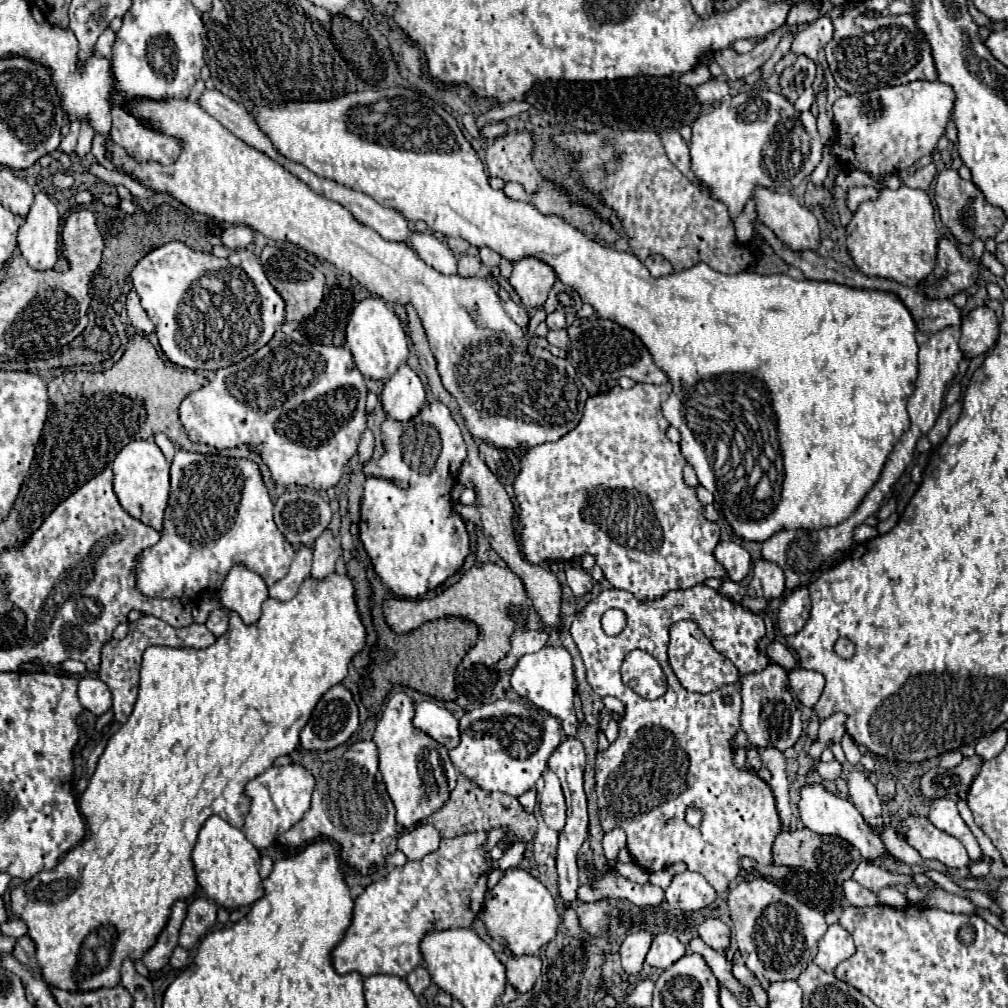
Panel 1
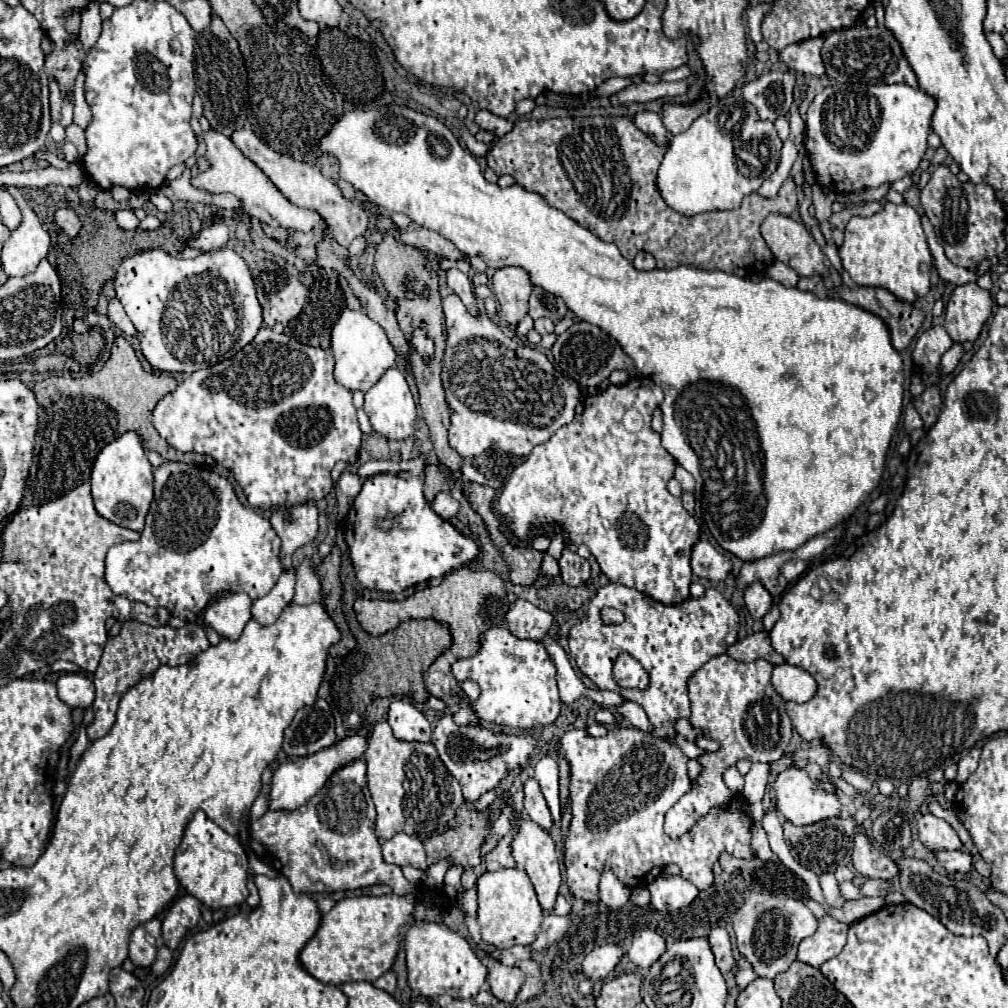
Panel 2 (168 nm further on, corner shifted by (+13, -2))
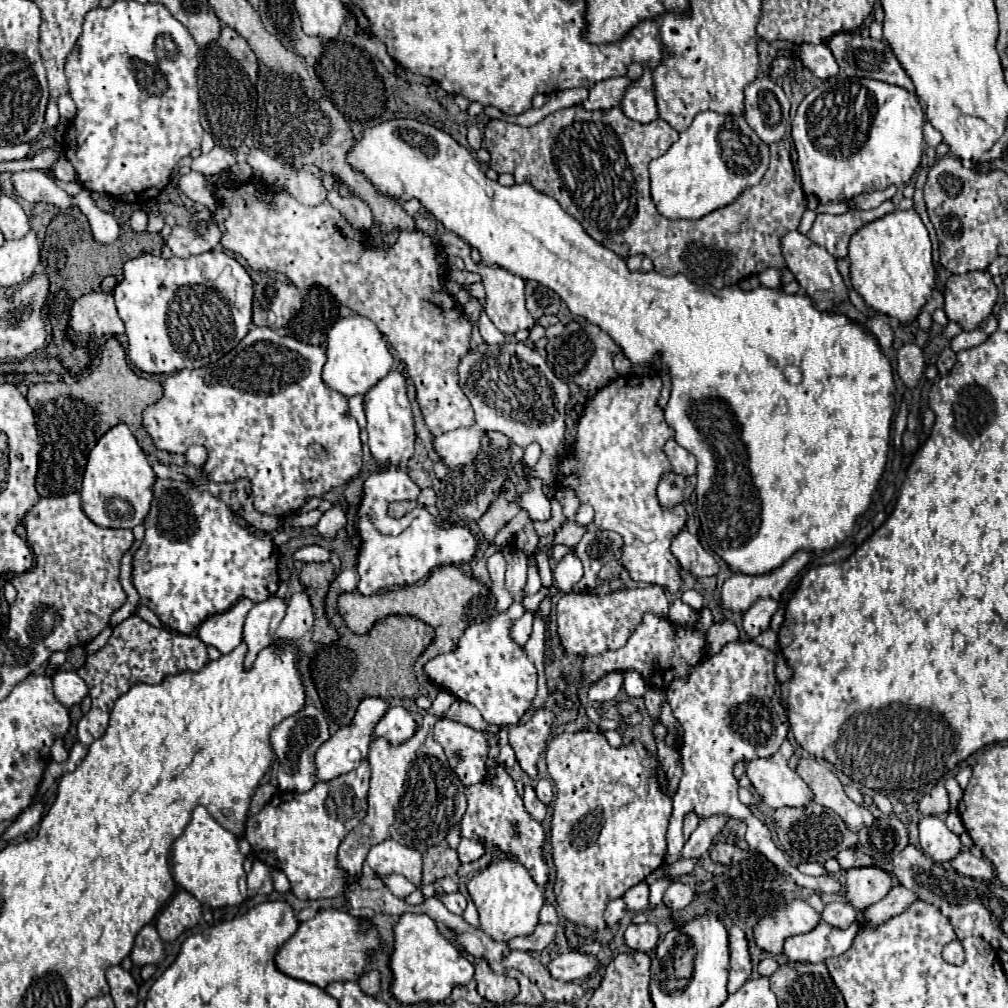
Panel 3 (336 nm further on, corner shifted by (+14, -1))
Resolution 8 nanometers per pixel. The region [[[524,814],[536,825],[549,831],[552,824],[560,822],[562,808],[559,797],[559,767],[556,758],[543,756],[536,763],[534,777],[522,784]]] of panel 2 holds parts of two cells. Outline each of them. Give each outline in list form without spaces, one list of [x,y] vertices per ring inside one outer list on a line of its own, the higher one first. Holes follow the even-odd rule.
[[[552,755],[541,757],[535,765],[533,778],[539,783],[541,793],[550,809],[552,820],[560,822],[562,808],[559,801],[559,767],[556,758]]]
[[[528,778],[522,784],[522,791],[524,792],[524,814],[527,814],[536,825],[541,825],[549,831],[554,820],[552,820],[550,809],[541,793],[538,781],[535,778]]]

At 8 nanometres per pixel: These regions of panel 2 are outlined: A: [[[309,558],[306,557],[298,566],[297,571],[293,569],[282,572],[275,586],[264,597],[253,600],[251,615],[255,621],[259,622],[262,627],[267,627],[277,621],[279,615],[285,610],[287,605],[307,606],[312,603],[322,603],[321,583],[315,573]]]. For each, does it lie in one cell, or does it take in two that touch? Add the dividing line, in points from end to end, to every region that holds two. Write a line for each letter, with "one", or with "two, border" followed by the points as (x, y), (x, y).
A: two, border (296, 572), (293, 596), (290, 603)

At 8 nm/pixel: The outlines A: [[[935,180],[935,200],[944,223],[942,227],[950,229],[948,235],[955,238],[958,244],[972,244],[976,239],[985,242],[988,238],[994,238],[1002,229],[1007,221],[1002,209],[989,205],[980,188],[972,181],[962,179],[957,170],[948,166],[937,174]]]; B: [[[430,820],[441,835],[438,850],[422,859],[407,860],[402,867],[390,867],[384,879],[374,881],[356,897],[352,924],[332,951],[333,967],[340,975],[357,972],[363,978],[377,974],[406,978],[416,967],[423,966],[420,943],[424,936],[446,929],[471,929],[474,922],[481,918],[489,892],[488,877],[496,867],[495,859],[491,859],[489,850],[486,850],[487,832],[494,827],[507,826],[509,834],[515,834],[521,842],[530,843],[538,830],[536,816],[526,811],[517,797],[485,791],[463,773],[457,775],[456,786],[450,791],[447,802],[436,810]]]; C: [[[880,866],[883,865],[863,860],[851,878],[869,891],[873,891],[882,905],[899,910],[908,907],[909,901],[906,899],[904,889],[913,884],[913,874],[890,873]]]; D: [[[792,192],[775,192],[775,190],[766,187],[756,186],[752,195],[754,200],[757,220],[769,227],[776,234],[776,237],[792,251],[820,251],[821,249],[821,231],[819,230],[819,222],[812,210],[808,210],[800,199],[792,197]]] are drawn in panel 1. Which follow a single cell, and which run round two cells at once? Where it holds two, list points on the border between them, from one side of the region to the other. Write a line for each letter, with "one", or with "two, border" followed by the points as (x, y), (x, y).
A: one
B: two, border (486, 832), (484, 830), (470, 830), (454, 836), (441, 838)
C: two, border (903, 889), (900, 886), (890, 885), (882, 888), (875, 894)
D: one

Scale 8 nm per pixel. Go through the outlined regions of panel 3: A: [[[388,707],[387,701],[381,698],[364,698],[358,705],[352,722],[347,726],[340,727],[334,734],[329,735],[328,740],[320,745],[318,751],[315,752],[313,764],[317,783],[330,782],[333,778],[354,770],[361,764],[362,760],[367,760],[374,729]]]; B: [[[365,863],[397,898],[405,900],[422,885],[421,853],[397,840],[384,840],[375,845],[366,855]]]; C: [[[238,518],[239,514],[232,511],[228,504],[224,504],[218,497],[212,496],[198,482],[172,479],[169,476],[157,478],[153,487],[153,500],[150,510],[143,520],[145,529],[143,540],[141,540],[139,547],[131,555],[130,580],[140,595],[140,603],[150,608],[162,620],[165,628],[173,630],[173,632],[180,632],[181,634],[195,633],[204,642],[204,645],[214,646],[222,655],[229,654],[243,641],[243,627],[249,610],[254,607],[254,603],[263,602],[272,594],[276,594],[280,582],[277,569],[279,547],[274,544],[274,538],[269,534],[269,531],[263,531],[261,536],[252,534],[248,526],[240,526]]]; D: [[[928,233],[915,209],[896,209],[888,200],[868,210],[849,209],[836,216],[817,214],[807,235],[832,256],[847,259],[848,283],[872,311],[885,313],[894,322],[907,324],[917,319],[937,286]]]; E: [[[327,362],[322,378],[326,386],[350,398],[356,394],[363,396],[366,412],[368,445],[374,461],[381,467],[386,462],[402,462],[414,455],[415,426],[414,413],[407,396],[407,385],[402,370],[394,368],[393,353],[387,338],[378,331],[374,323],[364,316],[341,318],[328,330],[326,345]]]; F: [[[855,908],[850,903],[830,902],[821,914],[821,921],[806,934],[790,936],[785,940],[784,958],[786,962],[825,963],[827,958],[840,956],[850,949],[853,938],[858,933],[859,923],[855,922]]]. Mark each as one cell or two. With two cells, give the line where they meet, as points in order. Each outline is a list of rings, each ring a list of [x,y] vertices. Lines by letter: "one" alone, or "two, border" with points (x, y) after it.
A: one
B: two, border (378, 876), (392, 872), (400, 873), (418, 886)
C: two, border (253, 603), (247, 597), (242, 596), (228, 609), (208, 615), (198, 626), (196, 633)
D: two, border (895, 210), (889, 211), (862, 225), (849, 238), (846, 248), (847, 258)
E: two, border (393, 367), (378, 381), (363, 397)
F: two, border (821, 921), (826, 921), (831, 925), (841, 928), (854, 922)

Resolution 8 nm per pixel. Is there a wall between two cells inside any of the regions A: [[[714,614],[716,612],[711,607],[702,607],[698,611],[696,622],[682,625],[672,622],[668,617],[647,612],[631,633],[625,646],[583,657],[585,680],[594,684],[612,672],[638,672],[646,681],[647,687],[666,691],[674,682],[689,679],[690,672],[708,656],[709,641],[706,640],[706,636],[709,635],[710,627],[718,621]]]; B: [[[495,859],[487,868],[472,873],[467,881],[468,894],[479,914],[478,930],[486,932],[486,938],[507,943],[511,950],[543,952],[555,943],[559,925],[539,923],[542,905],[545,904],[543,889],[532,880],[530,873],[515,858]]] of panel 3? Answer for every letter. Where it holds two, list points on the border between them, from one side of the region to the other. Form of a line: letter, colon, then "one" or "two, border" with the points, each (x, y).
A: one
B: two, border (539, 923), (528, 935), (513, 937), (506, 942)

